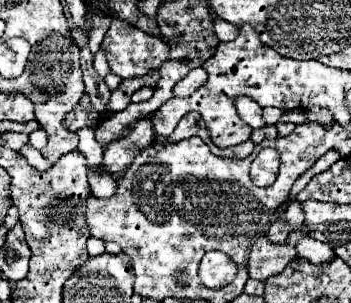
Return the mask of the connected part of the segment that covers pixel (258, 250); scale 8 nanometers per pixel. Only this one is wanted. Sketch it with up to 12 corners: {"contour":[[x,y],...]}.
{"contour":[[302,225],[282,245],[266,235],[250,249],[248,275],[266,281],[296,259],[296,243],[308,233]]}

